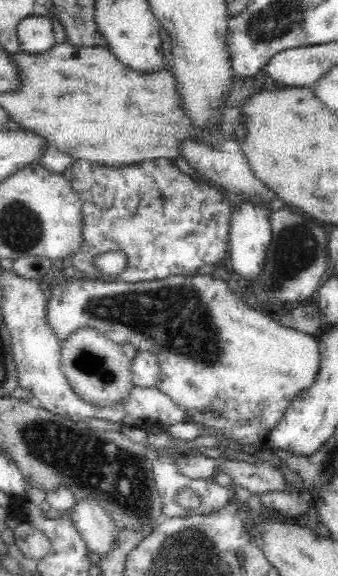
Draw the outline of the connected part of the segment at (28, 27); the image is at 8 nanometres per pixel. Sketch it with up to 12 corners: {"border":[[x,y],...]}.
{"border":[[48,16],[17,26],[19,50],[40,54],[55,45]]}

